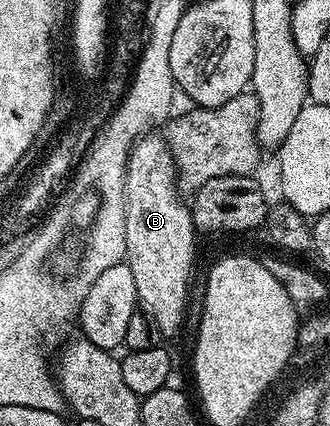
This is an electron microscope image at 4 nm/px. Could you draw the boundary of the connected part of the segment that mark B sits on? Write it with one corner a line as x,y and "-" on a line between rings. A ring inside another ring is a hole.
147,134
135,141
127,156
127,177
123,180
125,197
126,264
133,270
139,304
157,322
160,337
175,336
184,331
187,291
191,270
197,257
197,229
191,220
191,209
179,197
177,167
172,149
162,135

